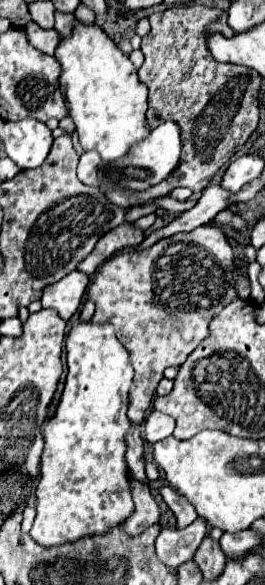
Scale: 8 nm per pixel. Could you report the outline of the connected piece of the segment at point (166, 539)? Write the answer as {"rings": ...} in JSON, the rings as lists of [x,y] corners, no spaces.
{"rings":[[[195,519],[185,529],[165,527],[165,529],[161,529],[161,533],[155,541],[157,555],[163,563],[167,563],[167,567],[177,569],[181,563],[193,559],[199,543],[203,541],[205,535],[207,535],[207,523],[203,519]]]}

